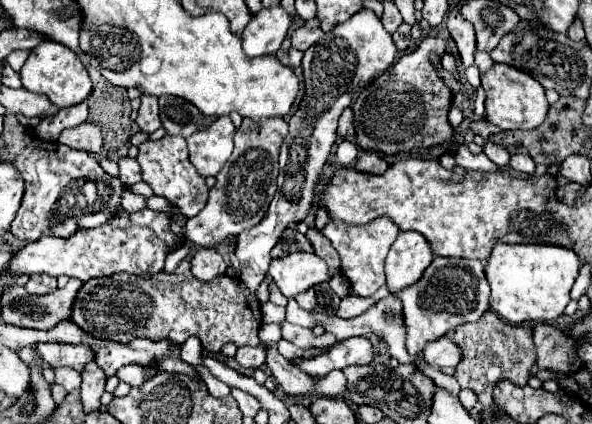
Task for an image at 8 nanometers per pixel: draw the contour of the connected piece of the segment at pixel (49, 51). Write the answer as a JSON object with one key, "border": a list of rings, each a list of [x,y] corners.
{"border":[[[43,39],[35,49],[31,49],[19,75],[21,75],[25,89],[39,93],[39,95],[47,95],[57,107],[71,107],[75,103],[81,103],[93,89],[91,77],[81,57],[69,51],[65,45],[51,41],[51,39]]]}

